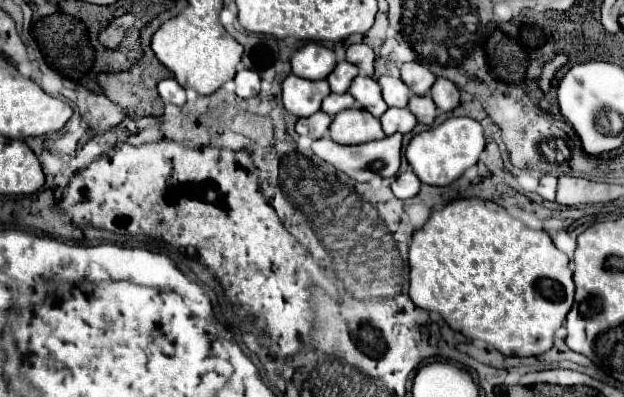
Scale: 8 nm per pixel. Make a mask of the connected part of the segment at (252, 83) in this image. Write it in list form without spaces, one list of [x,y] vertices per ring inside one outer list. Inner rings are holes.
[[[242,69],[234,77],[236,83],[236,95],[240,99],[250,99],[260,93],[260,75],[250,69]]]

